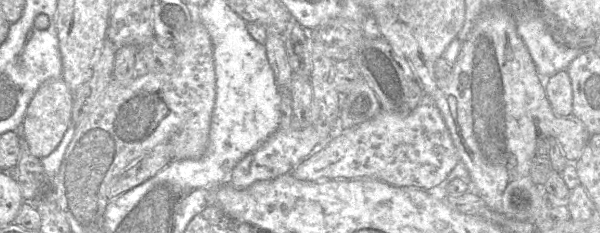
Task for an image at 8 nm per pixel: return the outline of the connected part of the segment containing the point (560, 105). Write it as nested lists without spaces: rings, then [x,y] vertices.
[[[566,70],[545,79],[544,89],[552,111],[556,116],[569,117],[572,115],[573,90]]]

